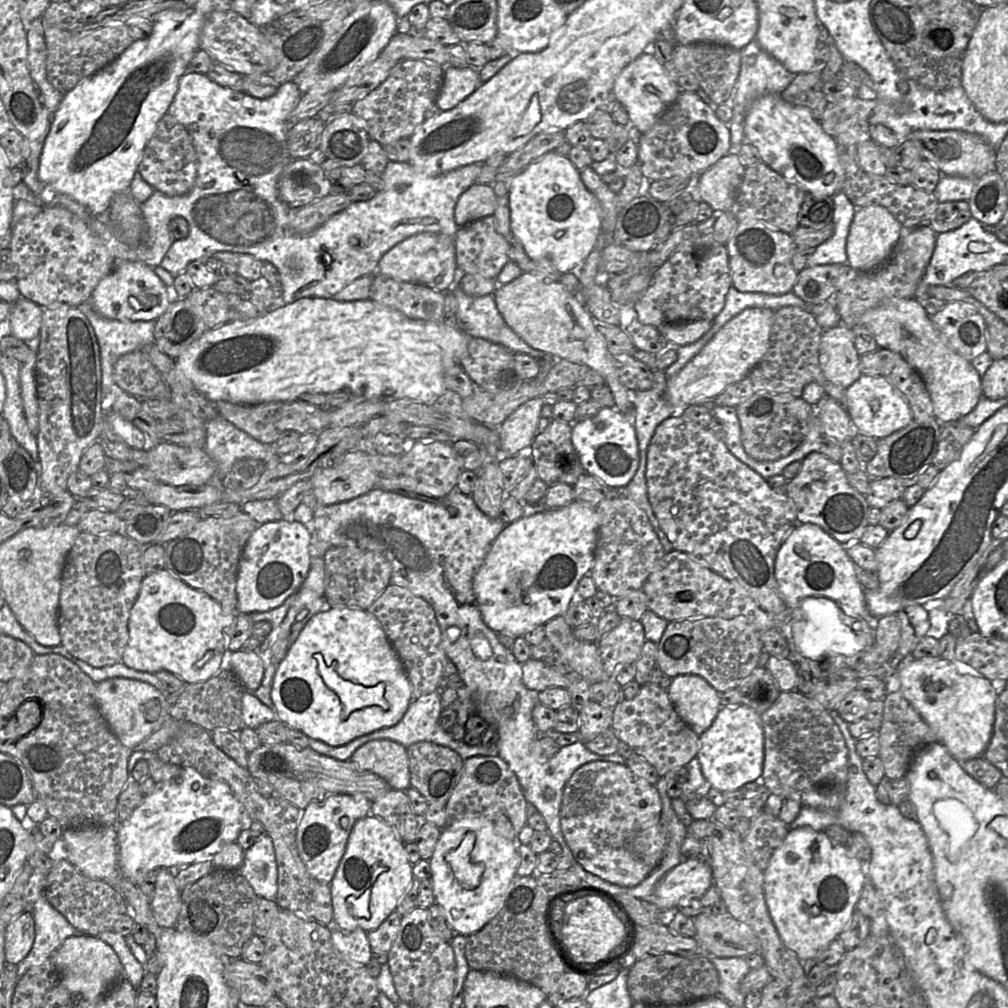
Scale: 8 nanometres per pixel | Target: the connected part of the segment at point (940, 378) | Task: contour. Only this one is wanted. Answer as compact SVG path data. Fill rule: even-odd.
M890 298L880 305L866 310L857 325L867 328L877 342L878 348L900 354L922 377L930 394L936 419L941 423L956 421L969 414L982 397L981 376L972 363L953 351L934 326L930 316L915 298Z

